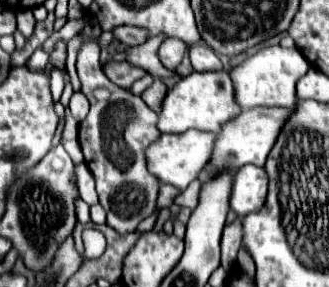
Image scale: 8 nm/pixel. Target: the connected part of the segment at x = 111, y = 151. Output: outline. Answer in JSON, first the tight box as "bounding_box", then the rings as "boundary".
{"bounding_box":[76,17,160,233],"boundary":[[[84,17],[84,29],[78,35],[84,41],[82,41],[82,47],[78,51],[76,67],[78,67],[78,77],[80,77],[80,83],[82,83],[82,93],[90,101],[90,113],[78,127],[80,147],[82,147],[84,161],[86,161],[88,169],[96,177],[96,191],[100,195],[100,205],[104,207],[106,217],[108,217],[106,223],[110,227],[118,229],[118,233],[132,233],[132,231],[136,231],[136,225],[142,219],[152,215],[154,205],[156,205],[158,187],[160,187],[160,183],[154,181],[154,177],[150,177],[150,173],[146,173],[146,159],[144,159],[146,145],[150,145],[150,141],[154,141],[154,137],[158,137],[158,131],[154,129],[156,113],[140,97],[132,95],[128,89],[120,89],[118,85],[114,85],[102,73],[100,45],[98,45],[98,37],[102,35],[102,29],[100,29],[100,25],[98,25],[98,21],[94,17]]]}

